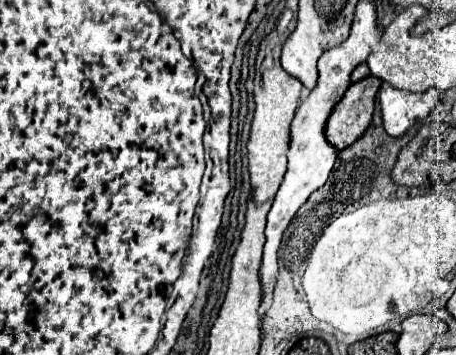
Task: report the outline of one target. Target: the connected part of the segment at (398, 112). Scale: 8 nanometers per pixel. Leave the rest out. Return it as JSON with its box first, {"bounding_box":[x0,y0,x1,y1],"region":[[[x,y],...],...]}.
{"bounding_box":[379,83,439,137],"region":[[[383,83],[379,89],[379,103],[383,111],[383,127],[389,135],[401,137],[415,121],[425,119],[439,101],[437,89],[427,89],[425,93],[393,89],[393,85]]]}

